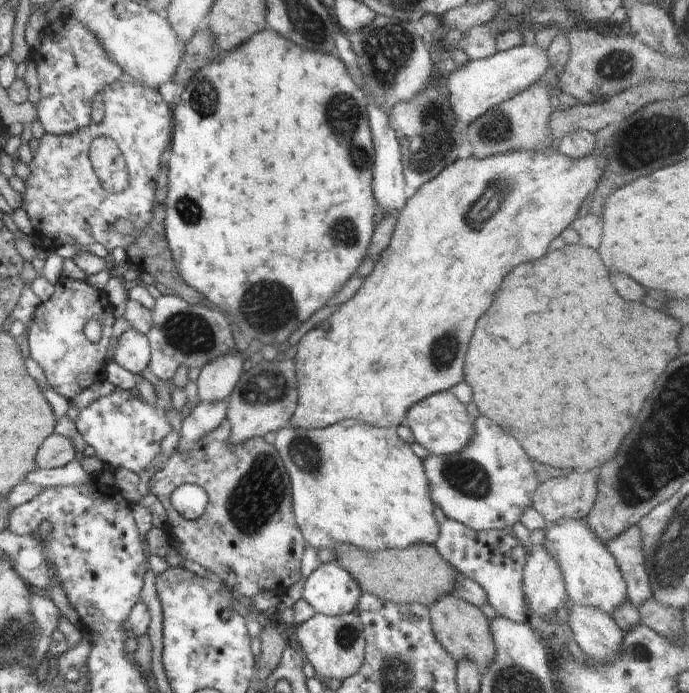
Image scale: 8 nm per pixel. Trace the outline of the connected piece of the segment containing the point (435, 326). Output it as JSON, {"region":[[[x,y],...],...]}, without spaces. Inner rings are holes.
{"region":[[[602,145],[598,150],[588,156],[582,156],[578,160],[570,160],[564,154],[552,149],[546,152],[536,150],[518,150],[508,154],[496,154],[494,156],[476,159],[470,157],[466,160],[457,159],[453,164],[446,166],[438,176],[422,184],[418,190],[411,193],[406,206],[398,214],[396,227],[394,228],[390,244],[386,250],[378,256],[375,261],[374,270],[364,278],[362,287],[350,300],[346,300],[342,306],[336,307],[332,316],[306,332],[299,340],[296,350],[298,354],[294,357],[294,376],[298,380],[298,406],[292,414],[290,424],[296,428],[316,429],[330,426],[334,422],[354,421],[360,424],[376,426],[380,428],[396,428],[404,421],[406,412],[416,404],[437,394],[438,392],[451,390],[454,386],[465,380],[464,358],[468,351],[470,336],[476,326],[476,320],[490,308],[494,300],[494,292],[502,284],[504,276],[518,264],[526,264],[532,260],[542,258],[549,252],[552,240],[558,237],[570,224],[579,216],[585,208],[588,194],[596,188],[596,185],[603,183],[603,171],[606,166],[606,155]],[[486,212],[496,212],[494,216],[486,218]],[[484,220],[480,228],[472,228],[470,224],[476,224]]]}

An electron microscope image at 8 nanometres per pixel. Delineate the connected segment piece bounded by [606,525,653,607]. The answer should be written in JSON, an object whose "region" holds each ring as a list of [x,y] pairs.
{"region":[[[634,525],[606,544],[606,549],[624,576],[628,598],[634,607],[653,598],[648,574],[644,567],[644,550],[640,540],[642,538],[640,538],[638,526]]]}

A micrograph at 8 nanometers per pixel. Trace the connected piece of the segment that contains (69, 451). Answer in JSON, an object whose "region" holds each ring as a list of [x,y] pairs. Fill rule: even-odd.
{"region":[[[53,433],[44,440],[36,456],[36,465],[39,469],[58,469],[67,466],[78,456],[71,440]]]}

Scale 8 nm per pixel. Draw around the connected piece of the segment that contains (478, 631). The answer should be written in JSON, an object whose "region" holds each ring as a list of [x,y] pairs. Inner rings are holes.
{"region":[[[456,595],[443,596],[440,600],[428,605],[431,617],[431,628],[436,641],[451,654],[456,662],[468,659],[482,673],[494,662],[496,646],[494,645],[490,620],[476,606],[464,605]]]}

